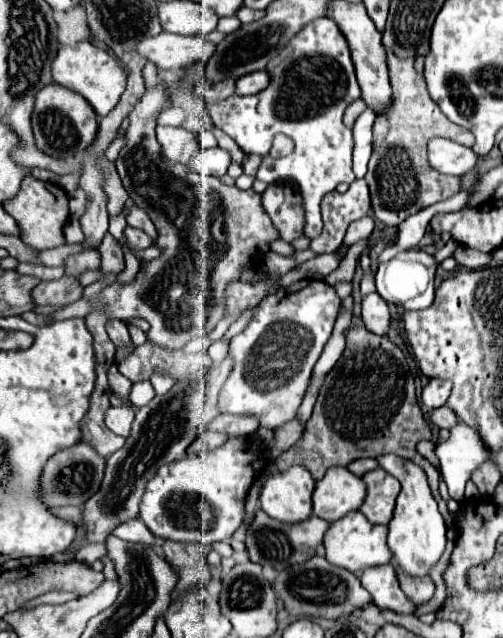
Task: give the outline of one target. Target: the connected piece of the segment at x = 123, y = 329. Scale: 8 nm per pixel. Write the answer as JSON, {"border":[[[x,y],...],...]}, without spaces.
{"border":[[[109,320],[107,322],[107,334],[111,338],[111,342],[115,346],[125,346],[129,344],[129,332],[127,332],[127,324],[121,320]]]}

